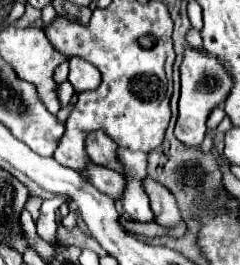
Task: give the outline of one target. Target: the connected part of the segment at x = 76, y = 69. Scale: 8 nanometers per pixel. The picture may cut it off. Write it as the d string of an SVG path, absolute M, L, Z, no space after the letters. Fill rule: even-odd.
M70 59L70 75L68 75L68 81L72 83L74 91L76 93L82 93L84 89L96 89L98 83L100 83L100 71L90 65L88 61L84 59Z

